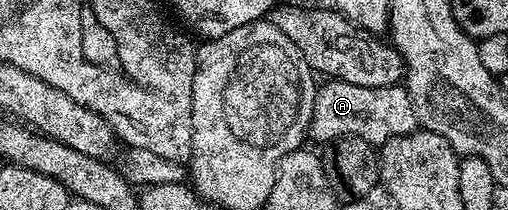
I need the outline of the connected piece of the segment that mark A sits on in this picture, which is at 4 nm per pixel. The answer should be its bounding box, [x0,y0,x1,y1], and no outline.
[310,80,419,144]

